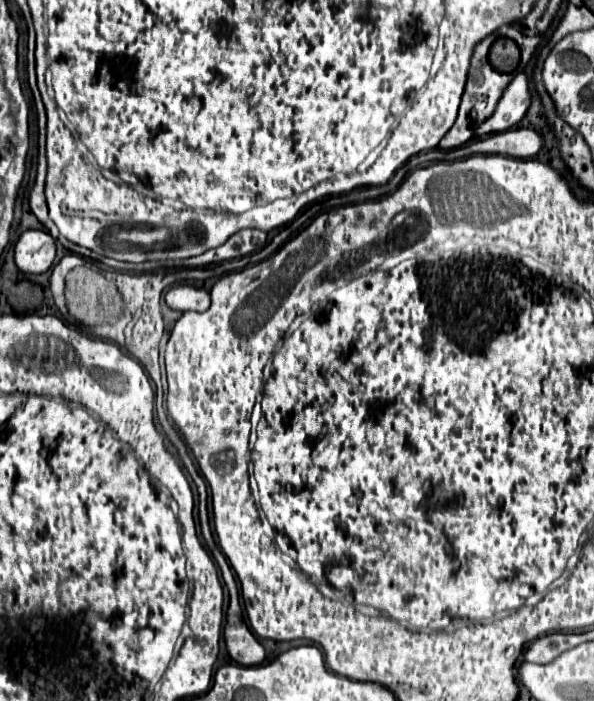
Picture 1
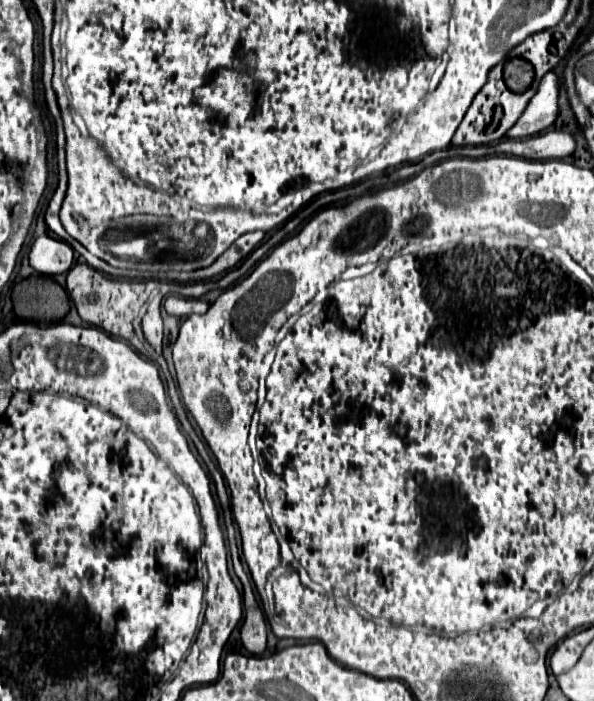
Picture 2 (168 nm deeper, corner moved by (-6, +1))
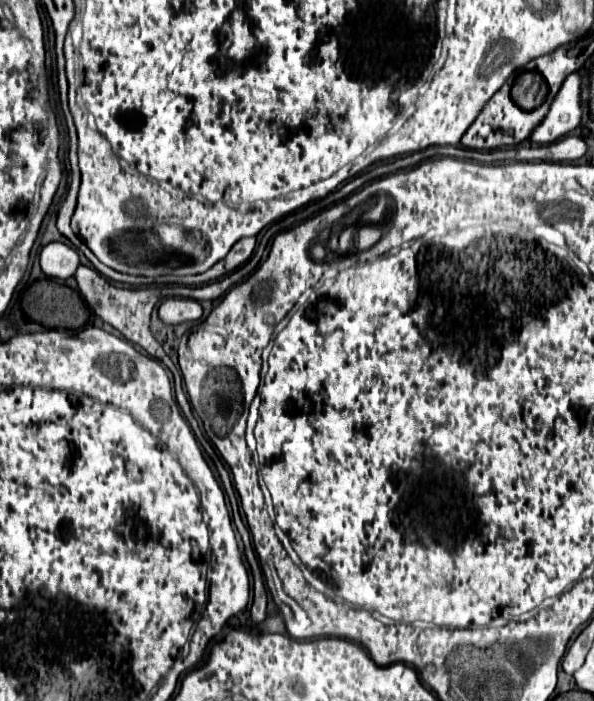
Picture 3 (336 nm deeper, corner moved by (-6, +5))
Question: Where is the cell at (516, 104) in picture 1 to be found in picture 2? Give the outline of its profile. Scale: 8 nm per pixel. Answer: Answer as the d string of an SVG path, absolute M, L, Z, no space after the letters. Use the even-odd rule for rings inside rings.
M548 72L538 84L538 92L528 102L514 128L506 132L508 138L526 138L546 130L558 116L558 76Z

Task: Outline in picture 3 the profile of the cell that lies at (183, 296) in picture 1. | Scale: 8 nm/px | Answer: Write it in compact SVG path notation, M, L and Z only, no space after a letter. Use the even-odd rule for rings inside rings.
M168 298L160 304L158 316L164 324L176 326L182 322L192 322L202 318L202 306L190 298Z

